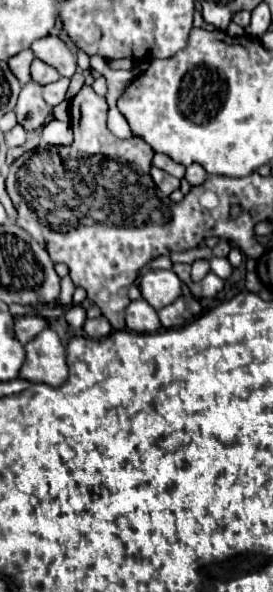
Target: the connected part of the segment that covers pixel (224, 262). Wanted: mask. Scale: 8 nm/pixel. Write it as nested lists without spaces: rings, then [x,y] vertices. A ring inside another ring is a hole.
[[[213,257],[210,260],[210,270],[223,280],[227,280],[232,273],[233,267],[227,258]]]

